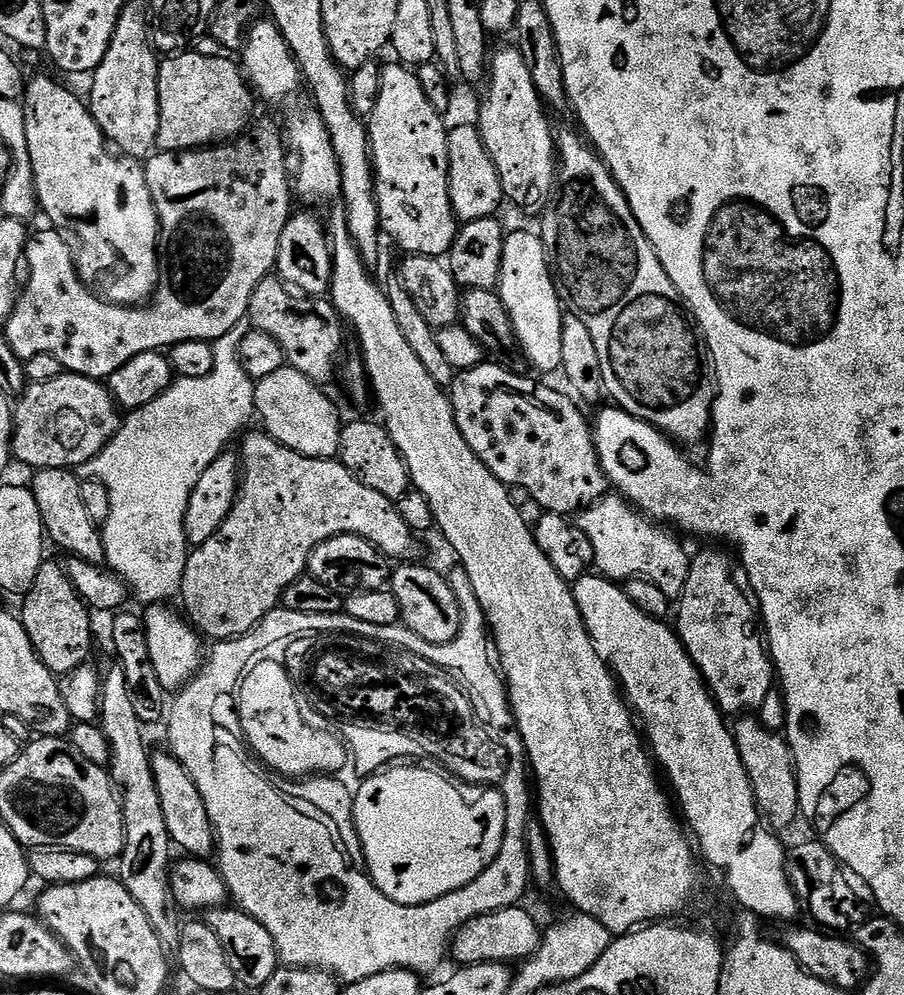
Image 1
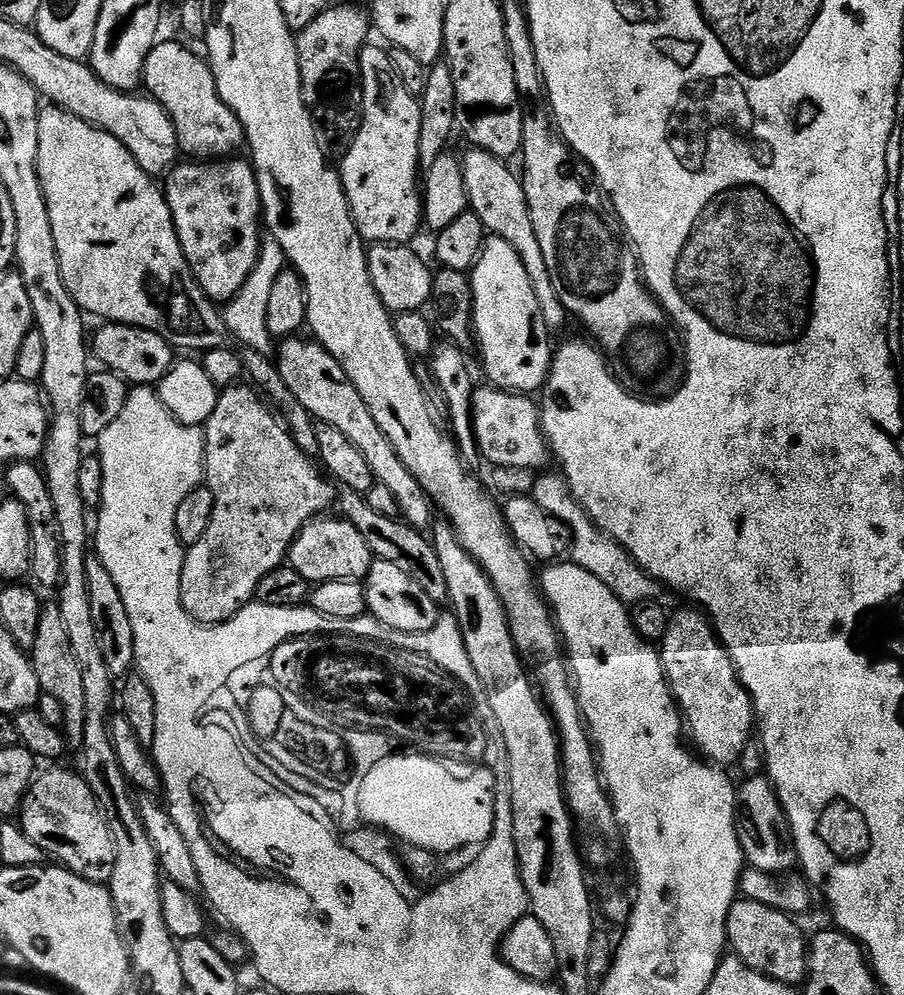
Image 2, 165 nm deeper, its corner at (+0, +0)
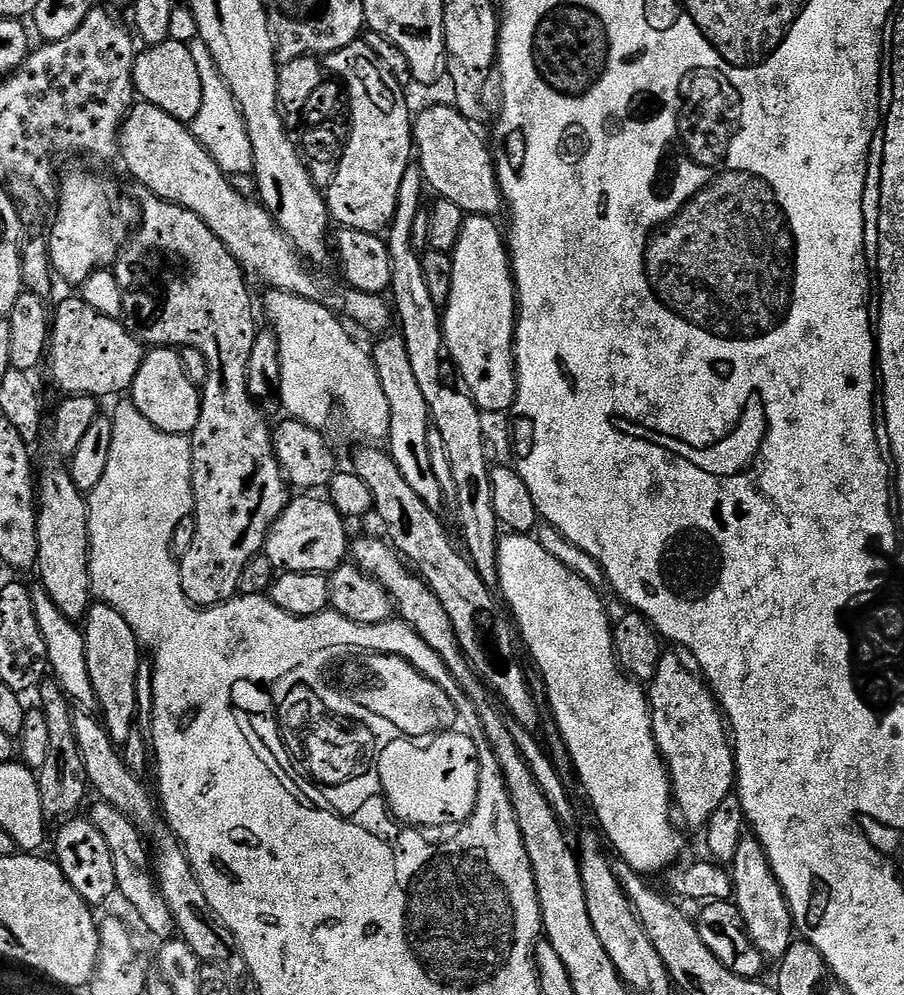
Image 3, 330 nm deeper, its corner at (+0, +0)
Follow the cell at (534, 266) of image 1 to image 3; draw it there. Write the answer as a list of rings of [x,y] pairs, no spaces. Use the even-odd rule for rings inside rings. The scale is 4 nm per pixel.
[[[465,215],[464,225],[460,227],[460,233],[456,236],[456,244],[451,250],[452,257],[452,281],[450,282],[450,296],[447,304],[442,308],[442,333],[444,335],[444,346],[447,355],[456,363],[460,376],[464,379],[463,387],[471,397],[473,403],[480,409],[481,413],[504,412],[507,413],[512,407],[513,398],[516,396],[516,379],[514,365],[514,335],[515,335],[515,284],[512,281],[512,267],[507,256],[506,242],[502,237],[502,228],[496,225],[497,221],[490,216]]]

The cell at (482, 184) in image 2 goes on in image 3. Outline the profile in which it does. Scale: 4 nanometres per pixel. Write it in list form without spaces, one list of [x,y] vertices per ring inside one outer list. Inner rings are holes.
[[[450,104],[448,106],[432,106],[420,114],[418,112],[413,119],[412,128],[416,164],[424,175],[425,185],[431,191],[433,188],[439,199],[454,202],[454,206],[461,208],[465,214],[495,217],[496,211],[501,211],[502,208],[500,184],[496,181],[496,170],[492,156],[491,154],[489,156],[483,140],[473,128],[475,128],[473,123]]]

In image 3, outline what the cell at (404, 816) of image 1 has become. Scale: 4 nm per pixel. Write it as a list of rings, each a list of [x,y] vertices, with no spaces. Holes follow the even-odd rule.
[[[464,730],[442,732],[439,736],[433,736],[432,739],[428,741],[428,745],[425,747],[413,747],[413,743],[394,744],[392,747],[388,748],[386,761],[381,765],[385,785],[383,799],[386,801],[388,806],[394,807],[400,816],[408,817],[408,820],[415,820],[421,823],[443,823],[445,820],[460,820],[460,817],[465,817],[468,820],[472,817],[472,811],[476,808],[476,794],[479,784],[479,762],[477,760],[477,749],[478,747],[476,744]]]

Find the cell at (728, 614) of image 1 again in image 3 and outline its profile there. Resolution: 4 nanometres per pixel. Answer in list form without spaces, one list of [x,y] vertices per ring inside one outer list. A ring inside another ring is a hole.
[[[661,655],[656,676],[647,685],[646,695],[656,749],[672,781],[675,815],[685,829],[700,830],[707,825],[710,814],[718,810],[722,798],[733,795],[736,753],[732,750],[724,713],[716,703],[712,689],[689,668],[684,668],[676,656]]]

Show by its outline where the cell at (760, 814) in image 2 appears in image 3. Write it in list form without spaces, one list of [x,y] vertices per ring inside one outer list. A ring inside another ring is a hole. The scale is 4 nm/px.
[[[745,834],[741,837],[738,854],[734,854],[734,862],[730,865],[730,875],[731,903],[736,905],[738,914],[746,926],[746,934],[750,934],[750,942],[759,950],[765,961],[778,962],[784,957],[794,939],[792,912],[788,909],[778,878],[774,878],[764,847],[758,843],[755,836]]]

